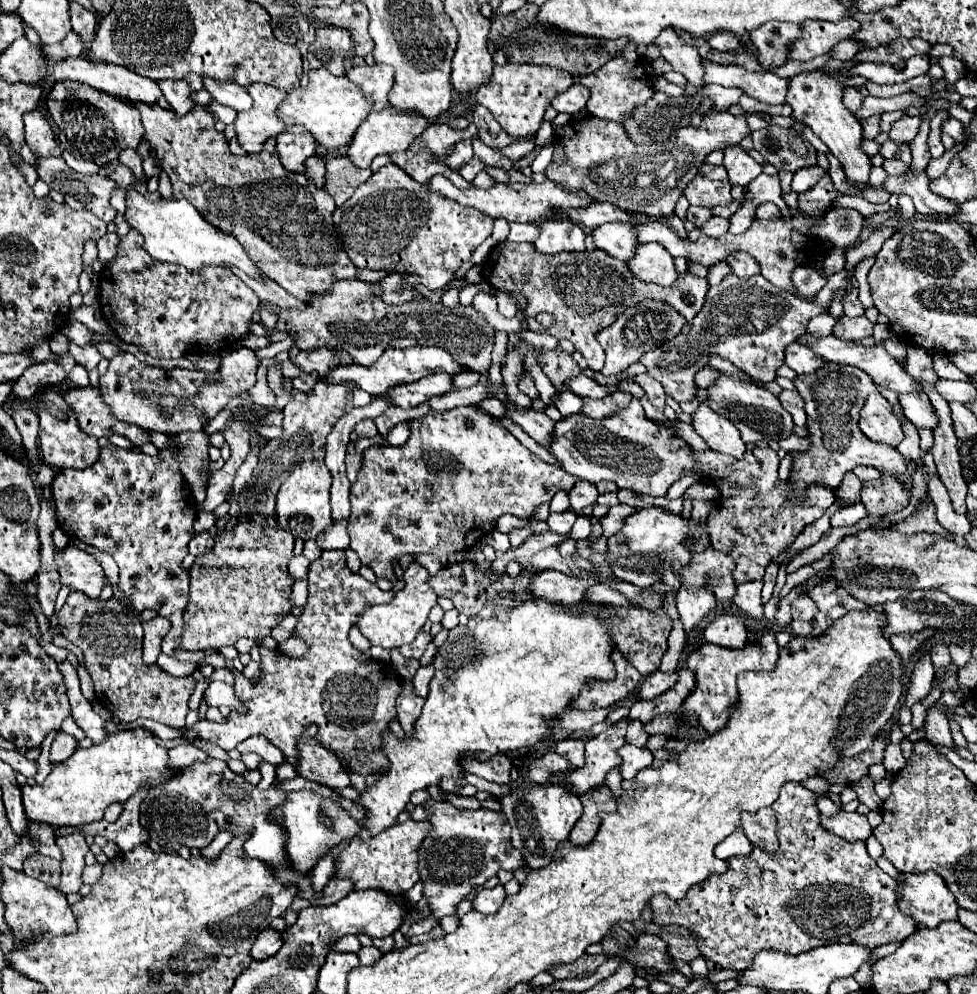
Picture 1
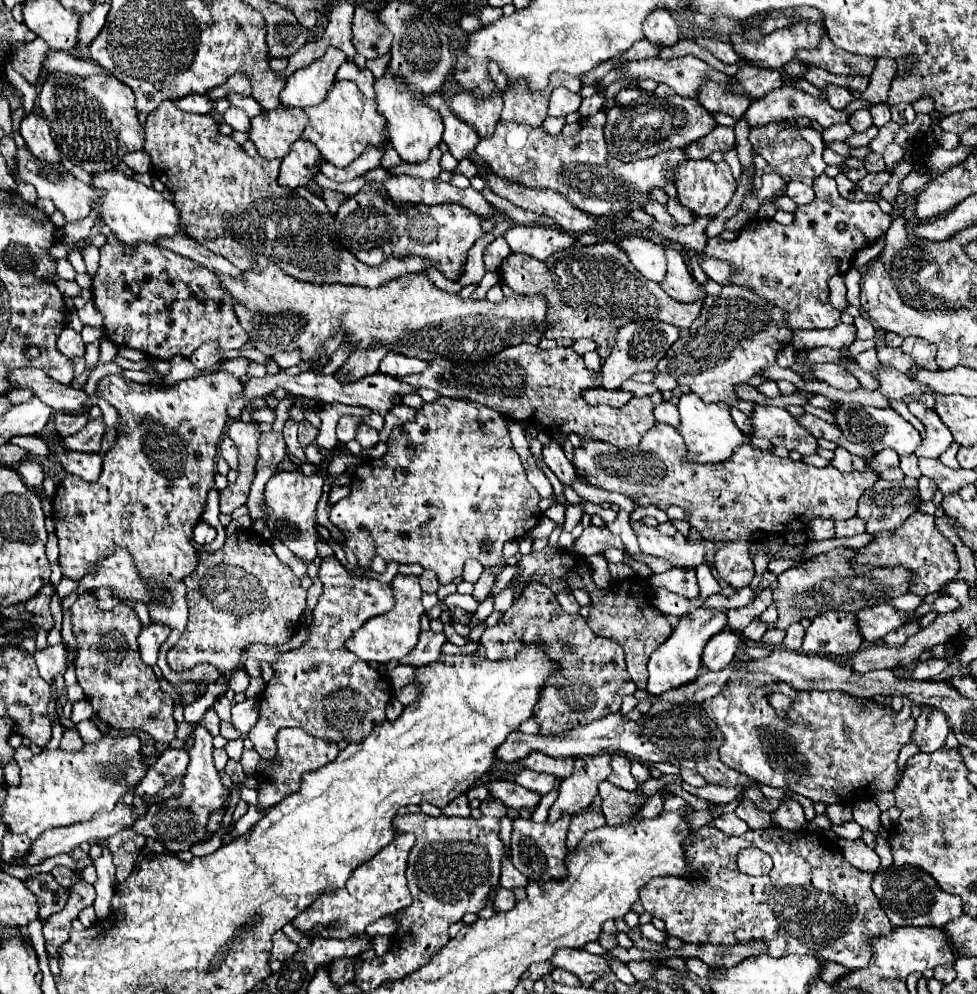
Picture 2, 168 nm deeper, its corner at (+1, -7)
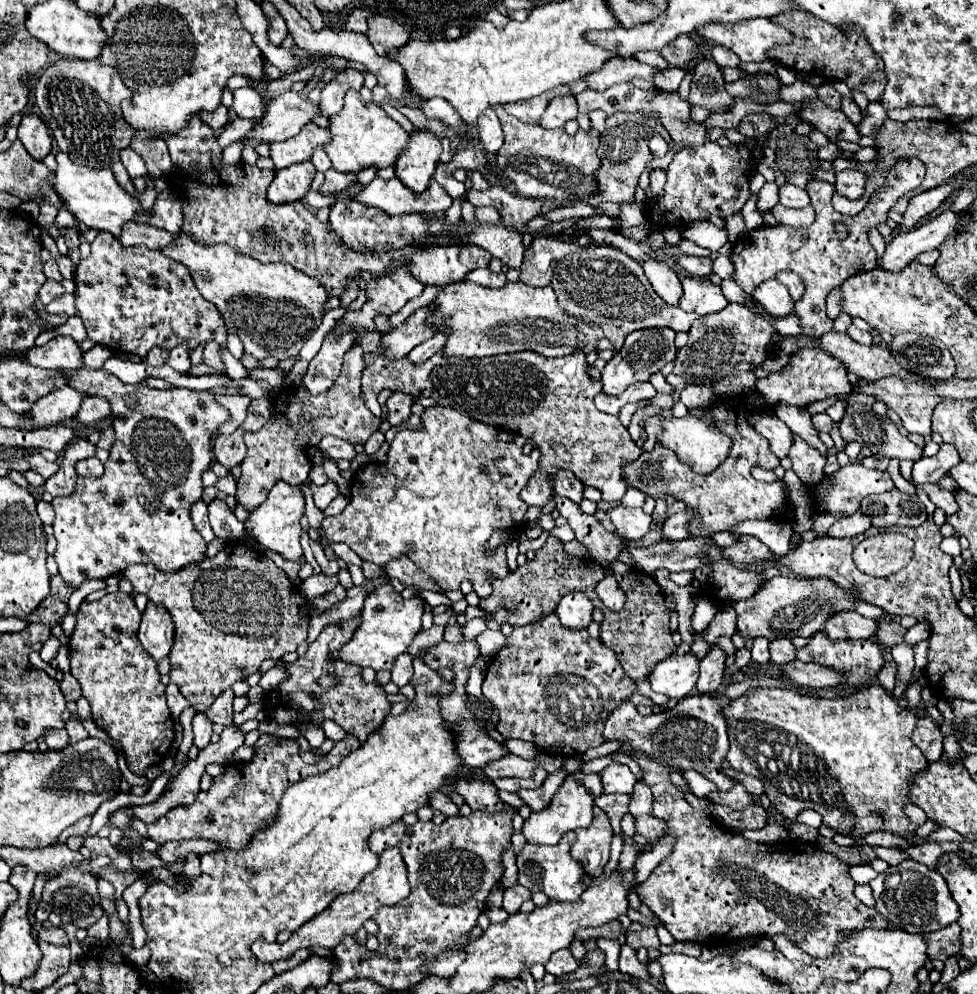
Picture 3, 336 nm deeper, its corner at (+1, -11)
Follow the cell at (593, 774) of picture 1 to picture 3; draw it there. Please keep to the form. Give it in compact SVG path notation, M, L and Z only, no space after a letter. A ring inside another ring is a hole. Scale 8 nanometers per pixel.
M574 772L564 780L564 786L560 786L560 790L556 792L552 804L548 806L548 810L540 810L540 812L532 812L530 818L524 822L522 826L522 834L526 838L526 842L530 844L546 844L546 846L554 846L560 842L560 838L570 832L570 830L578 830L578 828L588 828L592 822L592 806L594 800L602 794L602 782L600 782L600 774L582 774L582 772Z

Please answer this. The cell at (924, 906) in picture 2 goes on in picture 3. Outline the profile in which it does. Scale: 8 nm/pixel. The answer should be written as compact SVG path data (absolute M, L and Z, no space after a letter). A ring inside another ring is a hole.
M906 860L898 866L888 866L888 870L878 874L870 882L870 888L874 890L876 910L904 932L928 934L954 924L960 918L958 906L952 900L946 880L936 870L930 870L926 864Z

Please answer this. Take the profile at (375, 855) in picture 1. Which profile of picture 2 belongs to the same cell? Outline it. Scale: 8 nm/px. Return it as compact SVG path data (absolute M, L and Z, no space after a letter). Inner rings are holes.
M398 834L386 848L382 848L376 856L358 866L344 888L320 894L320 898L308 910L300 912L296 920L292 920L292 924L298 926L304 934L308 934L308 930L314 924L324 926L332 924L332 930L322 934L324 938L348 938L354 934L362 934L364 928L374 920L410 906L412 896L406 886L406 862L414 842L416 842L414 834Z

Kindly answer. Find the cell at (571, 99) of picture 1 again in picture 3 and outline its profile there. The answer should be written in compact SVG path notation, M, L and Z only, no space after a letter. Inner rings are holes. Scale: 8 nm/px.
M572 94L554 96L554 98L550 98L550 102L546 106L546 112L540 116L538 126L546 128L546 130L562 128L570 118L576 118L576 116L578 116L578 104Z

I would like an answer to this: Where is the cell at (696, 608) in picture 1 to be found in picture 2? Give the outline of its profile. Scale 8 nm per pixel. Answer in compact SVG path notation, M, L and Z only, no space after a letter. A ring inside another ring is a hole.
M696 608L694 612L680 616L678 626L674 628L672 636L652 654L652 658L648 660L648 694L658 696L664 694L672 688L680 688L688 682L692 682L698 676L700 670L700 656L702 650L706 646L706 642L718 634L722 628L726 626L726 614L718 612L718 610L710 610L710 608Z

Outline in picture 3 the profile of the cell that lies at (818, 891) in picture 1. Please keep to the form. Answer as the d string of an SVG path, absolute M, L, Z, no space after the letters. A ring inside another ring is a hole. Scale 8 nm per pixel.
M626 752L630 758L634 758L642 770L642 782L646 782L650 788L652 788L652 794L654 794L654 808L652 808L652 816L660 818L666 822L666 834L674 836L674 848L670 852L668 858L664 858L654 870L652 874L648 876L648 880L644 884L638 886L636 894L640 896L640 900L644 904L648 904L648 908L664 922L664 928L674 936L674 940L688 940L688 942L700 942L702 946L716 946L716 948L724 948L724 946L730 946L732 942L738 942L740 938L744 936L772 936L772 934L786 934L796 946L800 946L804 952L808 952L812 958L826 958L832 954L832 950L836 950L836 946L844 940L844 934L848 930L862 930L862 928L886 928L886 920L874 910L874 908L868 908L864 906L856 896L854 896L854 880L848 876L848 866L838 860L836 856L832 854L826 854L824 850L820 850L816 844L808 844L808 842L794 842L794 840L786 840L786 842L780 842L780 844L758 844L758 842L752 842L752 840L746 840L742 838L738 832L732 832L732 830L726 830L718 824L714 824L712 820L708 820L708 814L704 810L694 810L684 794L670 782L670 768L664 766L664 764L658 764L654 760L650 760L648 756L644 754L630 754Z

